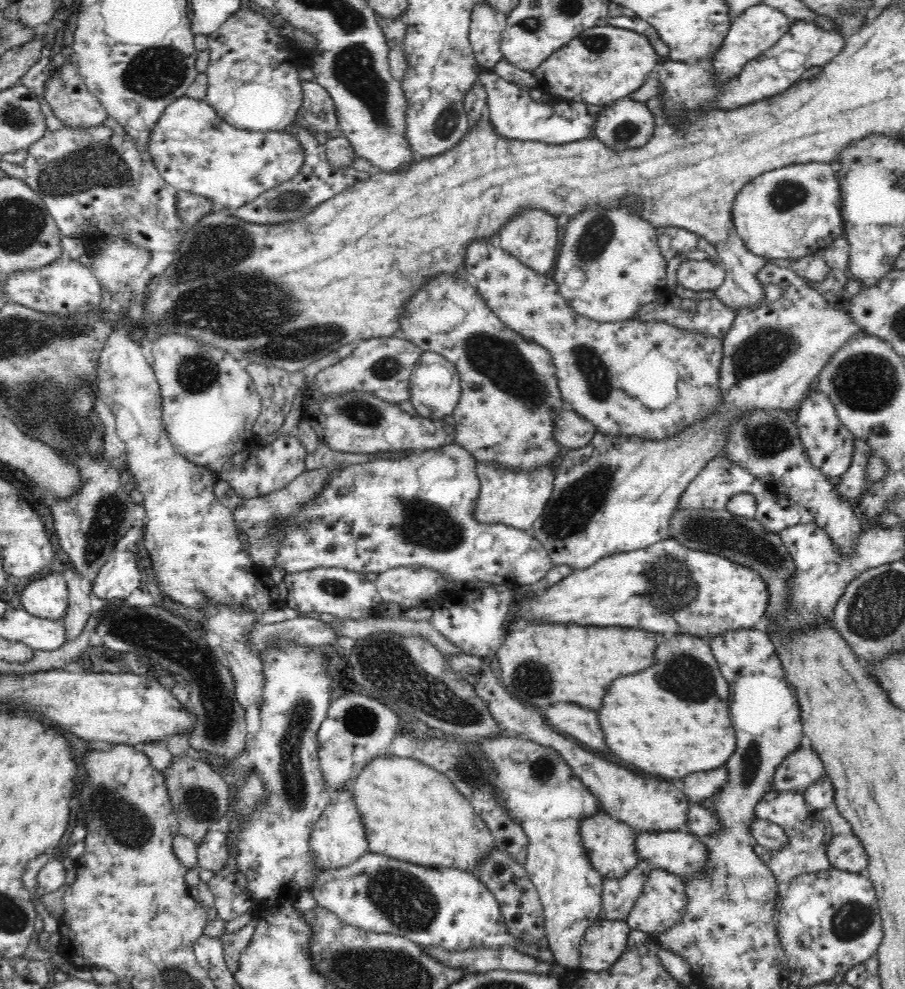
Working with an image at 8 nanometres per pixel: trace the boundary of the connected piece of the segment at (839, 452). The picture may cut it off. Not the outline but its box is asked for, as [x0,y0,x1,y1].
[794,389,856,478]

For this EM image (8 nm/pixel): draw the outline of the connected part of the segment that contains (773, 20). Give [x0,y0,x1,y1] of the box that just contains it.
[713,3,792,83]

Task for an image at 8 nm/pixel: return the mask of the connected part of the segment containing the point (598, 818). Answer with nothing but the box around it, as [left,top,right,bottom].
[580,810,640,878]

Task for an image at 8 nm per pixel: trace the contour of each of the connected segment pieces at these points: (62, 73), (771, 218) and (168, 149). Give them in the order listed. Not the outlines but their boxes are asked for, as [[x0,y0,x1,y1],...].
[[44,60,109,129],[732,162,844,259],[147,95,305,211]]

